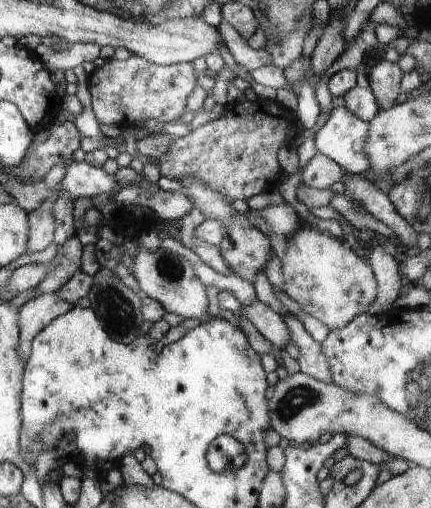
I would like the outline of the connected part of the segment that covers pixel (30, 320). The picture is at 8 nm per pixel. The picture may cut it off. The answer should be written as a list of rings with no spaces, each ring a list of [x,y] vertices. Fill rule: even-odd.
[[[43,293],[23,304],[20,312],[20,345],[18,351],[26,362],[32,355],[32,342],[44,327],[72,309],[59,293]]]

